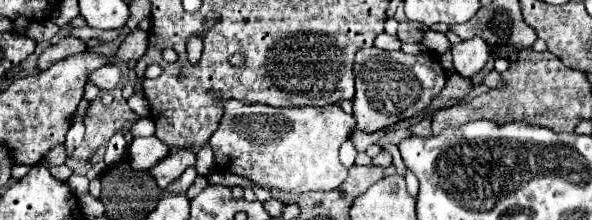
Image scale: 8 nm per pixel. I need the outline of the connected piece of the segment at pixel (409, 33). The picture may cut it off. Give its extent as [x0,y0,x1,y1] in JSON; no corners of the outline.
[397,22,423,44]

